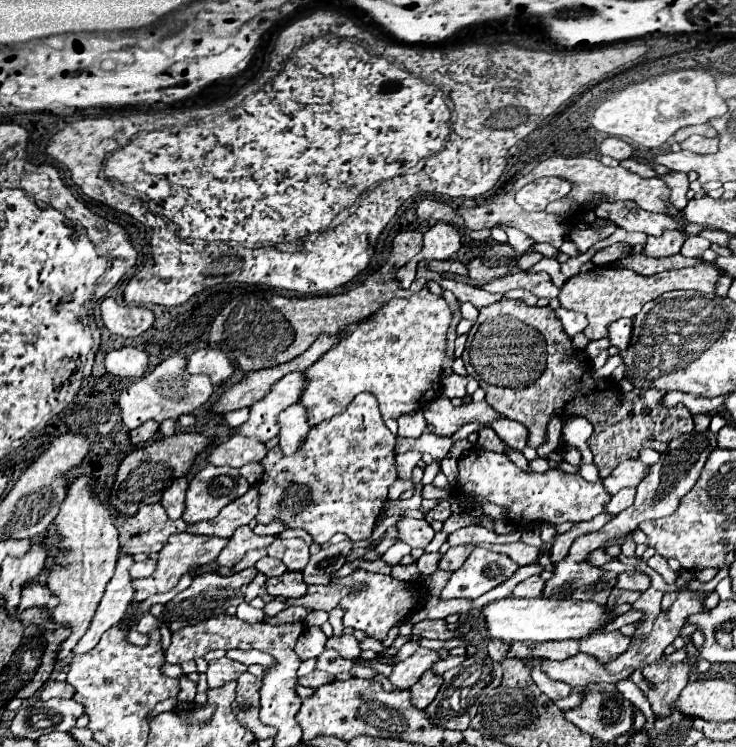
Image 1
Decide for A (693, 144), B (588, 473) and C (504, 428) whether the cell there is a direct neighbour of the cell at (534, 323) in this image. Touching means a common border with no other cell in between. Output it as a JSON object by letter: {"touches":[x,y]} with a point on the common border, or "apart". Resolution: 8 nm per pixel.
{"A":"apart","B":{"touches":[597,470]},"C":{"touches":[521,424]}}

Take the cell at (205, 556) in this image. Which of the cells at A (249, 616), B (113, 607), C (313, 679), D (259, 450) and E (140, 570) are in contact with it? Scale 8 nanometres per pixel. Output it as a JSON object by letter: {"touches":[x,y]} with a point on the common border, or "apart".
{"A":"apart","B":{"touches":[133,592]},"C":"apart","D":"apart","E":{"touches":[149,575]}}

